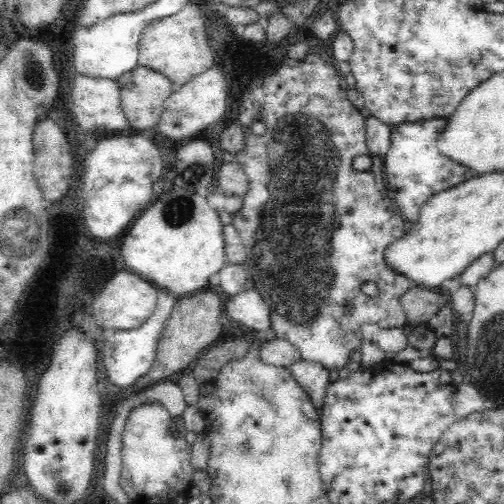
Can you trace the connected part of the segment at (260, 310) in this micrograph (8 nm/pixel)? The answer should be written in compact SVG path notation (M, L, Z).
M246 288L234 296L230 295L225 308L234 322L240 322L252 330L270 328L270 307L262 300L258 290Z

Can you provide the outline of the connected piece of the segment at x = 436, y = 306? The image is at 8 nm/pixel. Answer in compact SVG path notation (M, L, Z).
M412 286L400 296L404 314L408 324L427 323L440 310L440 306L448 304L443 295L424 286Z

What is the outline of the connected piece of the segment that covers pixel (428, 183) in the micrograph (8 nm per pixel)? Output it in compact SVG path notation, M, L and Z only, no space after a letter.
M432 117L428 120L391 126L391 146L383 156L383 172L387 190L390 190L387 193L393 201L394 210L404 220L416 222L420 210L430 196L477 176L476 171L440 154L437 141L446 129L446 124L447 118Z

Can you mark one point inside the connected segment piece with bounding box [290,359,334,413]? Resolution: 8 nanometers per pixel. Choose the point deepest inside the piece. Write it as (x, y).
(313, 377)

